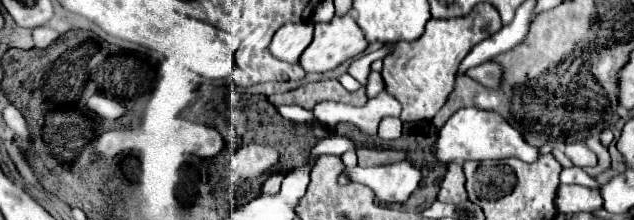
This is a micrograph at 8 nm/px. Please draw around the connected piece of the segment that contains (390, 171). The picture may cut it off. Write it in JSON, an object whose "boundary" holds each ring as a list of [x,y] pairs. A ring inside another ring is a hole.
{"boundary":[[[409,160],[373,168],[345,168],[343,174],[351,182],[361,182],[369,186],[379,200],[389,204],[405,202],[421,182],[421,172]]]}

